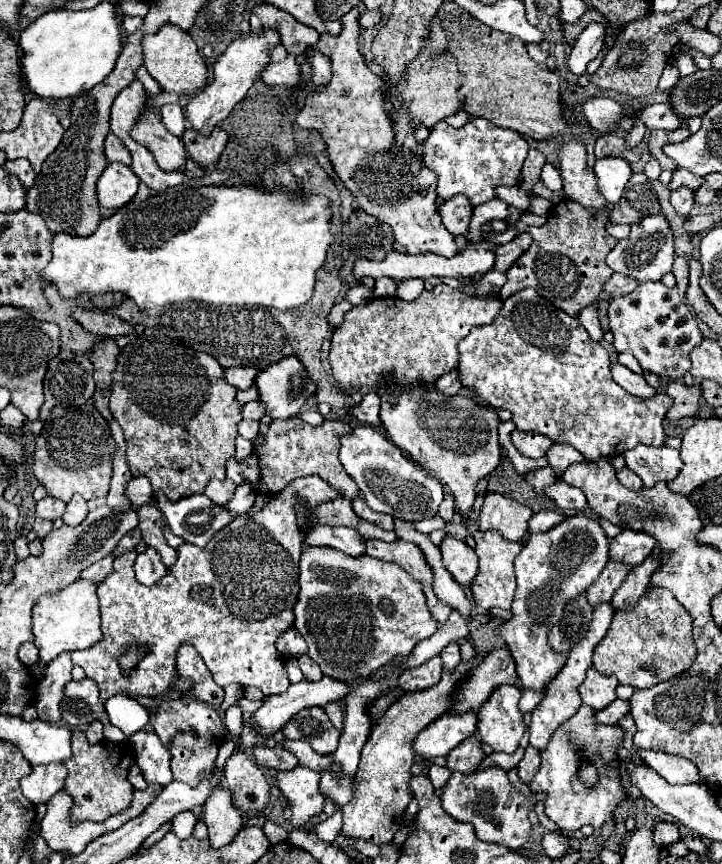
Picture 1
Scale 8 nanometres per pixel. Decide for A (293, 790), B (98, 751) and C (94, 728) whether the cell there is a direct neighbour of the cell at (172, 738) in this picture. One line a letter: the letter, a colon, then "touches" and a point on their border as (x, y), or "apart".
A: apart
B: apart
C: apart

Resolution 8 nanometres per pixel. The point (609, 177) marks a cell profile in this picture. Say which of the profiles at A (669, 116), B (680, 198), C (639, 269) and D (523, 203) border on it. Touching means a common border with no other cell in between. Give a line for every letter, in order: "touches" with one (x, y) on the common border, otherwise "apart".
A: apart
B: apart
C: apart
D: apart

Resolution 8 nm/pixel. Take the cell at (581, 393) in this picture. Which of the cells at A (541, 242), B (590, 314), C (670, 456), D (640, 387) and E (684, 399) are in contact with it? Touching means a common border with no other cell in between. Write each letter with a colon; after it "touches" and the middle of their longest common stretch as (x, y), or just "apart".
A: touches (543, 298)
B: touches (587, 331)
C: touches (643, 444)
D: touches (627, 390)
E: touches (670, 404)

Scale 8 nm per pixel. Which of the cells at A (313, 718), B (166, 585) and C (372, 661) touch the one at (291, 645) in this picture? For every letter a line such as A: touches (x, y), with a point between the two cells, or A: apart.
A: apart
B: touches (277, 641)
C: touches (302, 637)

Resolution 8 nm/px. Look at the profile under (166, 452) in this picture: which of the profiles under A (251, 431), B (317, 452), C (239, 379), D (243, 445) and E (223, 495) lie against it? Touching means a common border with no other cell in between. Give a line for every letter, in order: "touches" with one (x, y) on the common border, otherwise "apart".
A: touches (237, 425)
B: touches (226, 466)
C: touches (227, 382)
D: touches (234, 445)
E: touches (209, 481)

